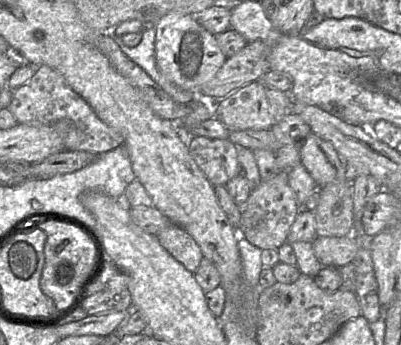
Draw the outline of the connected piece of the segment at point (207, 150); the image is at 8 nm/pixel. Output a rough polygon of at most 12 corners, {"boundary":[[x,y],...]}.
{"boundary":[[190,137],[190,155],[213,186],[239,174],[228,139]]}

